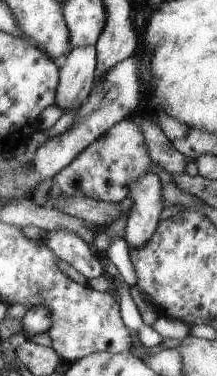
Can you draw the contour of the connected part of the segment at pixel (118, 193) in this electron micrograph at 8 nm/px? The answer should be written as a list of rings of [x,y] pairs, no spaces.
[[[129,119],[114,124],[102,137],[93,140],[72,163],[53,176],[46,207],[52,207],[61,197],[120,203],[129,196],[130,184],[150,173],[150,166],[154,164],[144,133]]]

